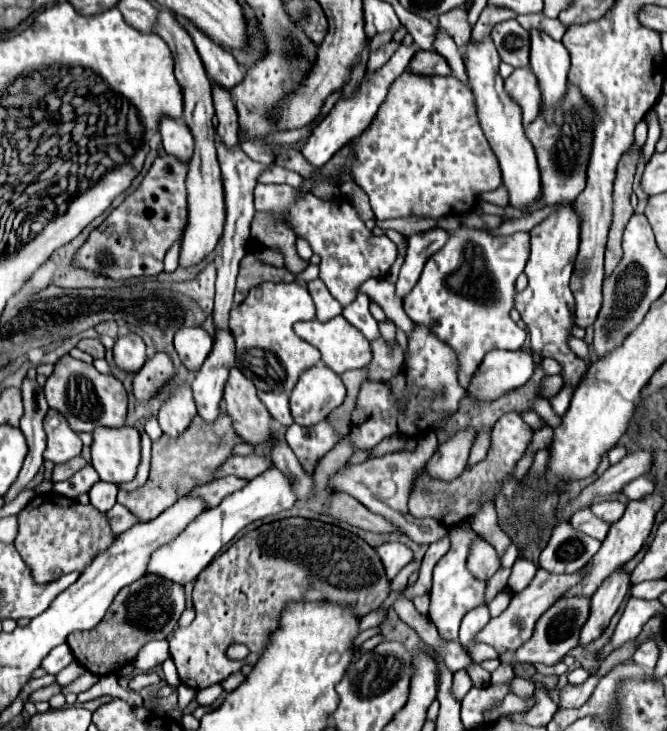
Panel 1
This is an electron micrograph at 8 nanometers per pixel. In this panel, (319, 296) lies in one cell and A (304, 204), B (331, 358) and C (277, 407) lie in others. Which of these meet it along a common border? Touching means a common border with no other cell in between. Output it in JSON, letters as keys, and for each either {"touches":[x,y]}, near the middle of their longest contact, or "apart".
{"A":{"touches":[330,292]},"B":{"touches":[327,320]},"C":"apart"}

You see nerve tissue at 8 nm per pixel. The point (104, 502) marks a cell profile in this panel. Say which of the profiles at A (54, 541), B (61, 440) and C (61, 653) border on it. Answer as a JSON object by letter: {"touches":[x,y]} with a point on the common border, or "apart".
{"A":{"touches":[97,509]},"B":"apart","C":"apart"}

